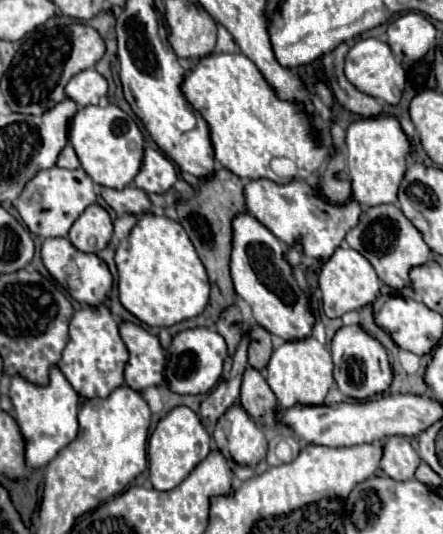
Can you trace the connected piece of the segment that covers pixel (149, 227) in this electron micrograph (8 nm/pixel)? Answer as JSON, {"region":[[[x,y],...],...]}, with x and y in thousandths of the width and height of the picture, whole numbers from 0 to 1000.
{"region":[[[325,401],[312,416],[307,404],[271,404],[257,412],[257,449],[280,442],[289,442],[289,449],[266,457],[257,487],[266,502],[271,566],[289,584],[352,614],[388,610],[460,584],[474,554],[470,513],[420,431],[402,416],[352,401]]]}

